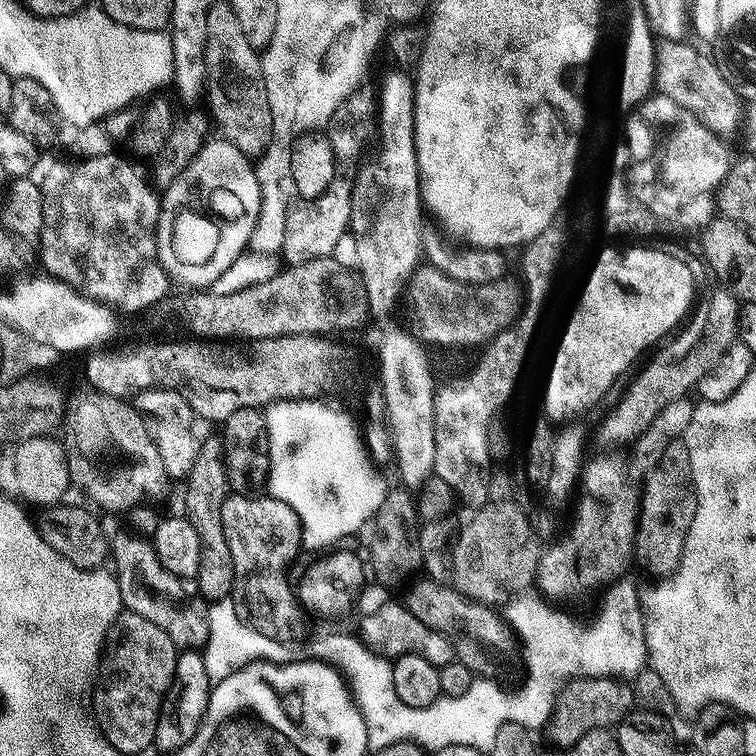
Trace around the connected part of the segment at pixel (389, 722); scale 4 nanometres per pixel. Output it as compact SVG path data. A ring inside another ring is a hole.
M613 583L607 589L609 592L604 596L604 609L597 614L596 621L589 628L568 612L555 612L551 608L553 605L539 595L522 594L508 601L502 612L503 619L518 637L522 650L524 648L528 654L528 681L520 696L499 688L495 679L476 678L462 698L441 698L425 708L406 706L406 702L402 702L394 690L393 661L370 651L359 635L352 633L351 636L348 632L336 632L325 638L322 659L344 677L352 699L366 722L368 747L373 753L378 754L394 742L413 740L425 750L461 744L477 748L481 754L488 754L494 746L499 725L547 725L558 697L570 681L586 677L630 680L644 670L647 663L645 651L624 652L628 648L628 623L638 616L637 589L624 583Z

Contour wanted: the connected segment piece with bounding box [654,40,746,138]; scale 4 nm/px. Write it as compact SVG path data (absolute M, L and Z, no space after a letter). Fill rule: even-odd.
M679 40L663 41L656 49L655 87L659 95L678 102L686 110L690 110L710 131L721 138L741 127L746 116L745 101L736 92L736 88L728 81L725 69L720 68L708 56L703 56L696 48L683 48Z

